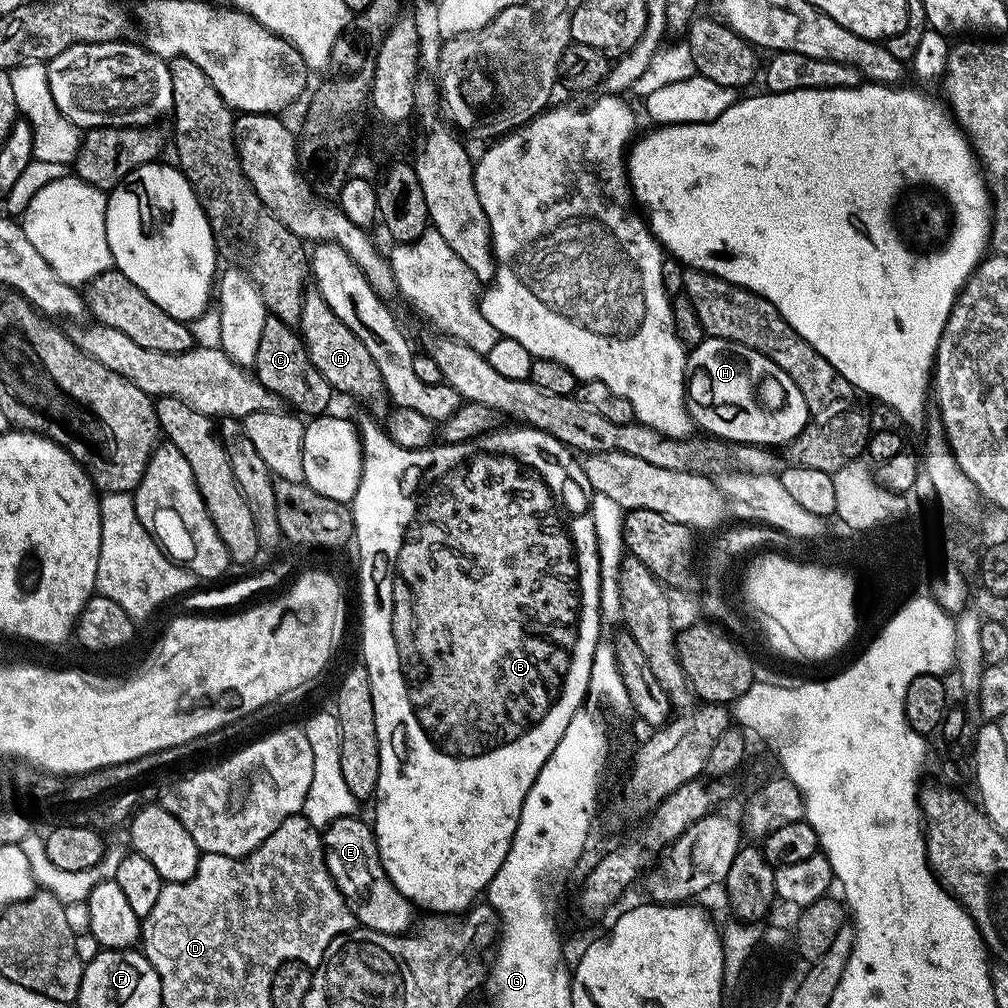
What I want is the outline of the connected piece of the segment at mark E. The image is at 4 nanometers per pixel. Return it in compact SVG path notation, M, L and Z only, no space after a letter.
M359 815L338 818L323 829L324 861L359 927L399 936L411 929L414 905L390 882L380 861L373 825L360 819Z

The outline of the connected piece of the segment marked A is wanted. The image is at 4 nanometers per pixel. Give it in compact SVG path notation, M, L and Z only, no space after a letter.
M315 290L305 291L304 301L302 302L302 314L298 331L308 347L310 362L318 366L318 374L326 378L326 382L337 393L345 392L348 396L353 396L356 400L361 400L372 412L383 413L386 405L386 393L382 382L382 370L378 370L378 362L370 358L370 350L358 342L354 330L326 306L326 298Z

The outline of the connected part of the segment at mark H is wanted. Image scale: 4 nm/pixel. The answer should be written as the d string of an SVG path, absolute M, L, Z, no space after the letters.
M710 336L687 353L686 372L688 412L692 415L693 425L699 431L701 428L704 431L701 433L709 437L733 444L783 446L791 442L810 422L806 398L802 398L802 390L794 386L794 378L790 378L786 370L774 366L774 362L770 362L770 358L758 350Z

